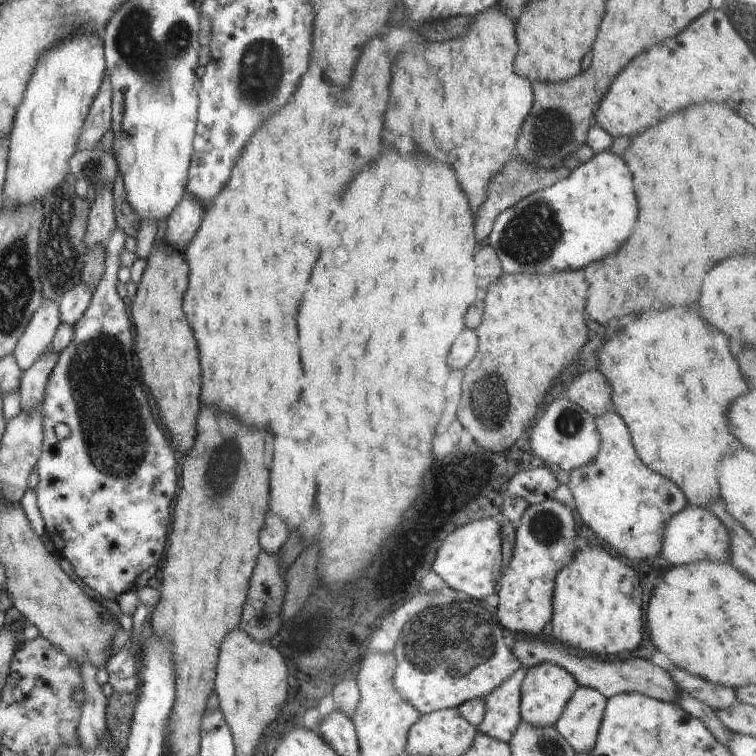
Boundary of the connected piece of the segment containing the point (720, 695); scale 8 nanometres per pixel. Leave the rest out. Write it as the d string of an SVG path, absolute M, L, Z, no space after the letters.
M678 668L670 670L668 674L678 685L678 690L689 693L712 710L728 710L730 706L736 706L739 703L735 690L731 687L713 683Z

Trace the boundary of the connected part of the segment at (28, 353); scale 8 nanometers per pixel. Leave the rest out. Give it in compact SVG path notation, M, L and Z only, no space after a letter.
M44 298L13 351L14 359L22 374L49 350L60 324L58 301Z

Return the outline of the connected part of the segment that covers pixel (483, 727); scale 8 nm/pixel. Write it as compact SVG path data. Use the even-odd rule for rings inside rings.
M520 667L508 680L485 698L486 711L478 731L504 743L510 743L522 721L521 684L527 669Z

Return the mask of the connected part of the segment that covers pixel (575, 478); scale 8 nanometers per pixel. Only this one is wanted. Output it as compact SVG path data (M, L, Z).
M616 411L604 412L595 417L594 422L600 434L600 452L584 468L571 470L567 484L572 492L575 508L592 532L596 532L604 540L604 544L621 556L642 561L648 561L652 556L660 556L665 525L672 516L689 506L686 496L674 482L649 470L640 460L632 444L630 430Z

